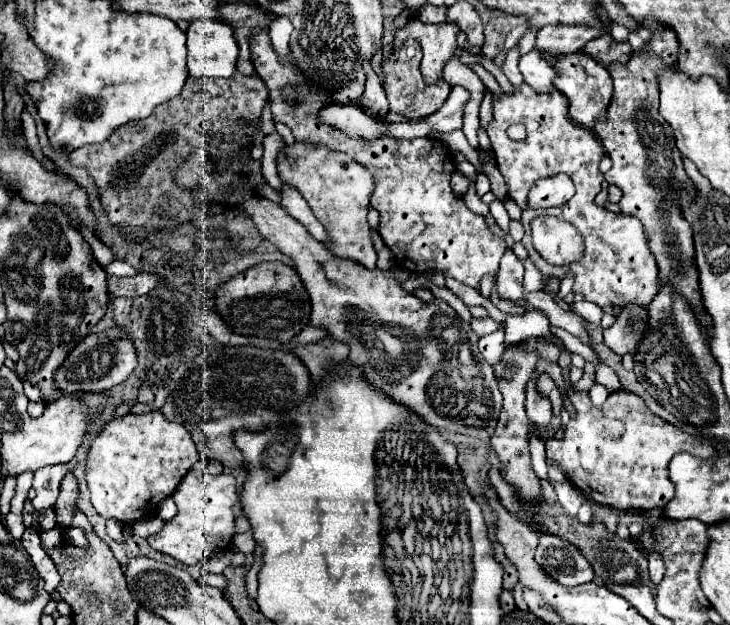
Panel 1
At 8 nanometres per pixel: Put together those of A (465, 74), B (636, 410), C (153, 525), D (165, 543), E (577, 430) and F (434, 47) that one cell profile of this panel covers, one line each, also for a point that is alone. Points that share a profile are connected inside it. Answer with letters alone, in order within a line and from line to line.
A
B E
C
D
F

